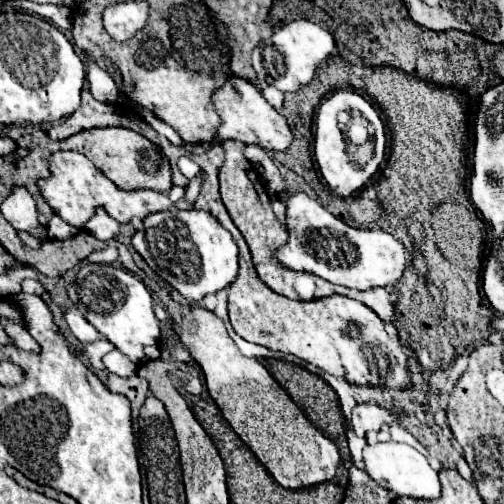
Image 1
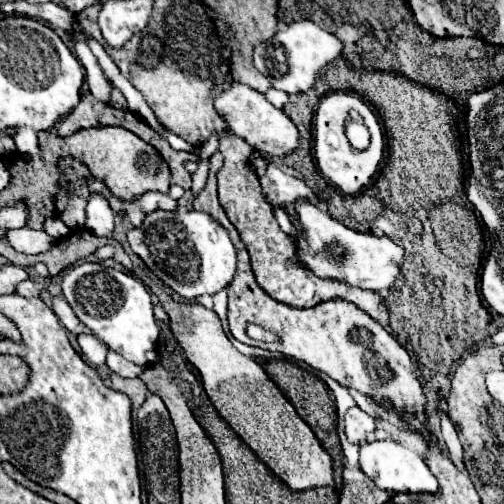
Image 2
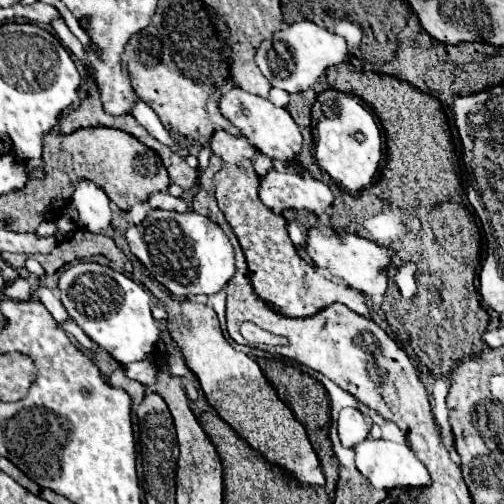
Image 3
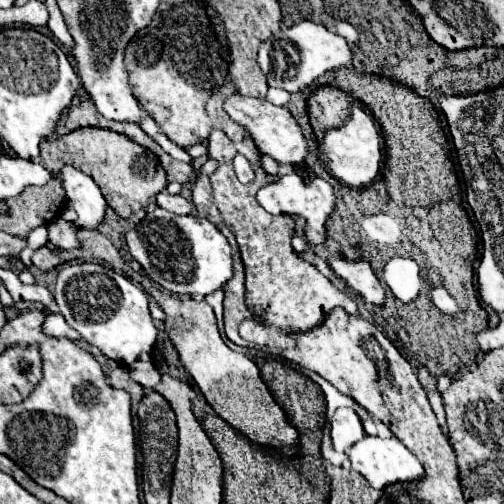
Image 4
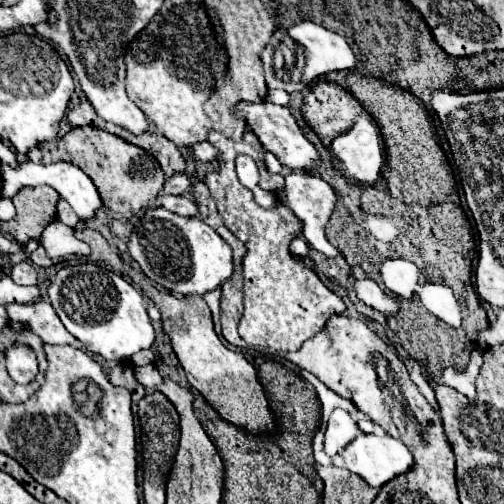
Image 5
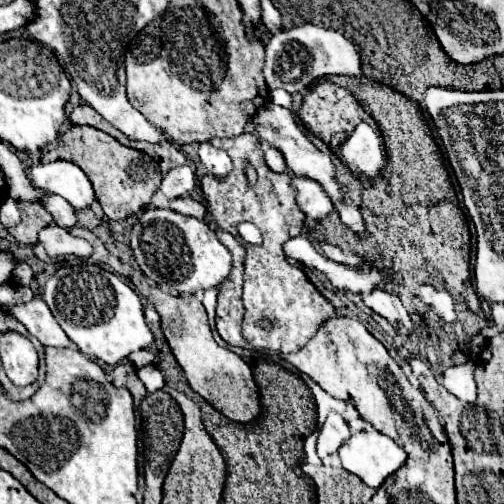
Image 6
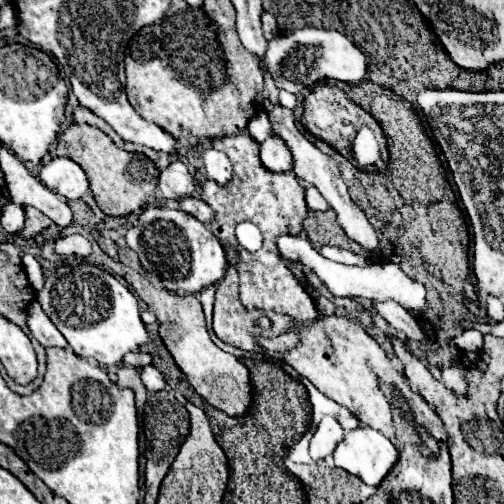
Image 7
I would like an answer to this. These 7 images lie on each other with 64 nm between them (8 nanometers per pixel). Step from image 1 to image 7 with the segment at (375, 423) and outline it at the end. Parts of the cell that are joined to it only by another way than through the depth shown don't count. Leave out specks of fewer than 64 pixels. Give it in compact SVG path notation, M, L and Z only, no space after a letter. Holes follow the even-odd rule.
M324 416L318 424L318 428L314 430L314 436L310 440L310 456L312 460L322 460L326 456L330 456L336 448L336 444L344 438L344 430L342 426L336 422L334 416Z

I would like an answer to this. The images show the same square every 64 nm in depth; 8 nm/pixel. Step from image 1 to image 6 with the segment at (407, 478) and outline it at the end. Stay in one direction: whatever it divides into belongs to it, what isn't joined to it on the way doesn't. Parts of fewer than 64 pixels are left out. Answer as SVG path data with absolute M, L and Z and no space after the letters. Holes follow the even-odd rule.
M378 430L352 434L338 450L342 468L356 474L364 484L378 488L406 460L406 452Z

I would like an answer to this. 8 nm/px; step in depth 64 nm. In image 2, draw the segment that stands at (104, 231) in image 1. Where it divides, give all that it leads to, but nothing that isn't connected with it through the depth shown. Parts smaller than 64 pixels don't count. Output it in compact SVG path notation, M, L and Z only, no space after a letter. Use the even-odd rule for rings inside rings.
M90 194L88 204L86 204L86 222L84 226L94 234L94 236L112 236L114 230L114 212L100 194Z

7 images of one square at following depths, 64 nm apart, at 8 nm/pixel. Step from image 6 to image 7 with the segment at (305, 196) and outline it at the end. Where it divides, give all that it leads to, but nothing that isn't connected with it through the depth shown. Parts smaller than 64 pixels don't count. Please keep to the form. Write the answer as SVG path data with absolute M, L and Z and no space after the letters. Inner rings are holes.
M310 186L310 188L306 190L306 204L308 204L308 208L320 210L320 212L326 212L326 210L330 208L330 204L324 200L324 196L322 196L314 186Z

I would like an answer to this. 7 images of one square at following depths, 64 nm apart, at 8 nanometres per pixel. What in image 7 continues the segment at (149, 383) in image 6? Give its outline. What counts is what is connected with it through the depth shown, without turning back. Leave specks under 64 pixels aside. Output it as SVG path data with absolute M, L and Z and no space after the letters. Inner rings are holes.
M144 366L142 368L142 382L144 382L148 392L158 392L158 390L162 390L166 386L162 372L158 368L154 368L154 366Z

